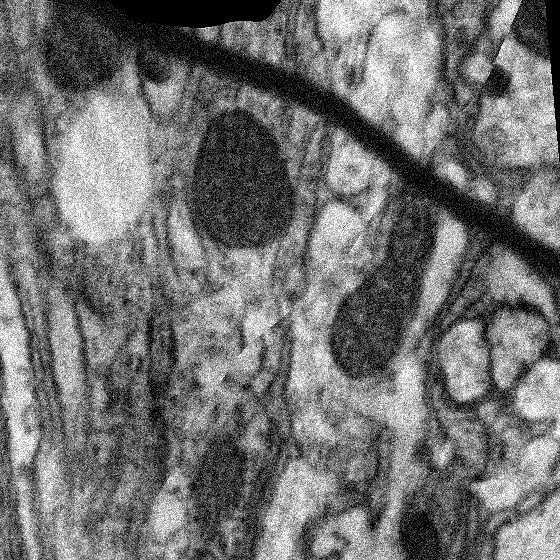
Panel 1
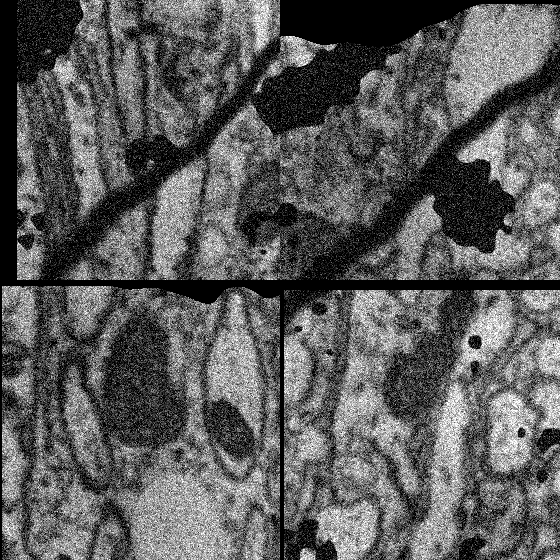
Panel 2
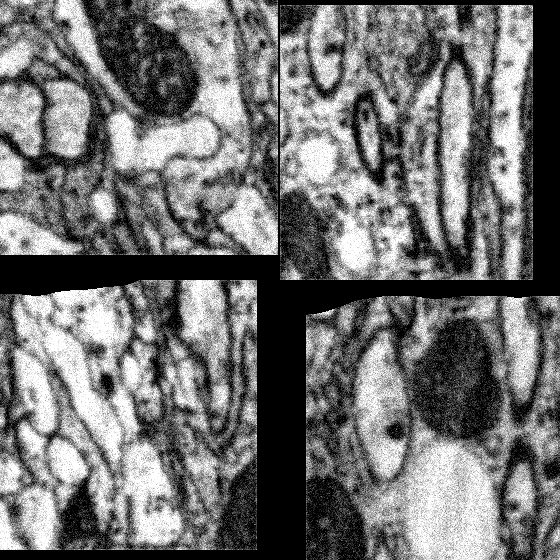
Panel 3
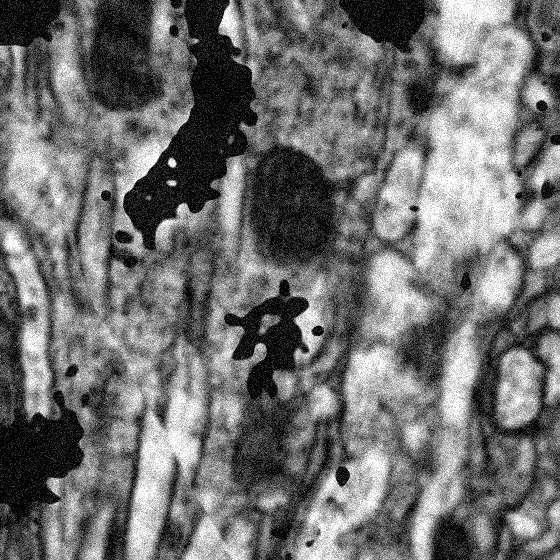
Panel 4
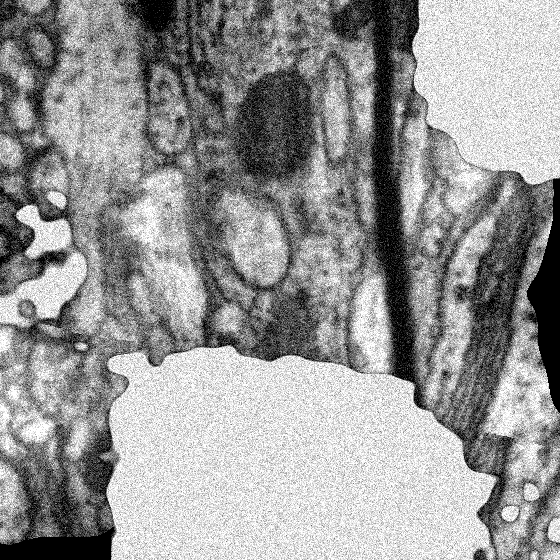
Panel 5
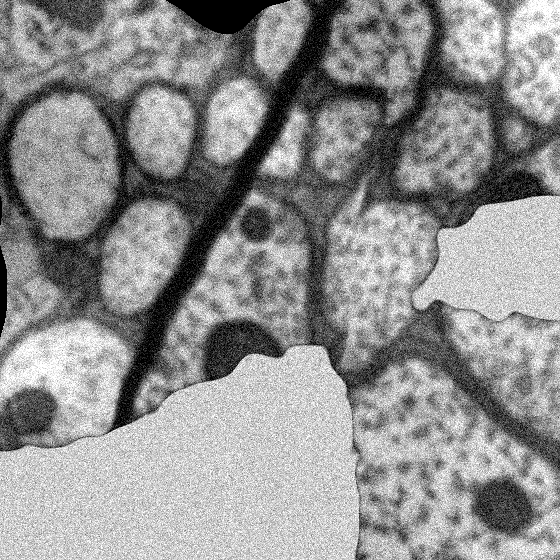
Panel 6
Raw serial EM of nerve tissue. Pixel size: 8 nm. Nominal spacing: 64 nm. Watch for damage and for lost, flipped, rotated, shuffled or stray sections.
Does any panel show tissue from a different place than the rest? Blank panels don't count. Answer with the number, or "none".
6

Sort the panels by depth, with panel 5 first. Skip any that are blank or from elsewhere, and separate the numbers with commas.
5, 4, 2, 1, 3

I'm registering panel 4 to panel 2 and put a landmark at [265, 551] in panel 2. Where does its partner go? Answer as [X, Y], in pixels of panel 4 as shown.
[241, 201]

